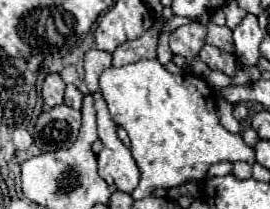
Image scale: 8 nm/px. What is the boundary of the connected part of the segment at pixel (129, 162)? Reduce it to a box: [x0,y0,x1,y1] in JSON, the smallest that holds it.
[95,93,139,193]

